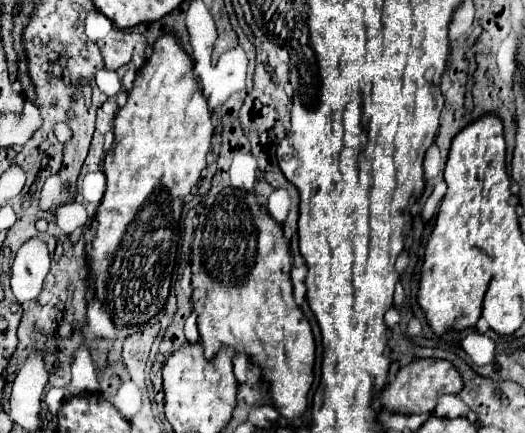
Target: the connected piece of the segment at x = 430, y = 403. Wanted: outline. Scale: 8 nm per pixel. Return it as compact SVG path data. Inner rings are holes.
M413 360L407 366L403 366L397 376L381 390L379 402L389 412L399 414L429 414L433 412L437 398L443 394L457 394L461 392L463 382L459 380L459 374L455 372L453 364L447 360Z

